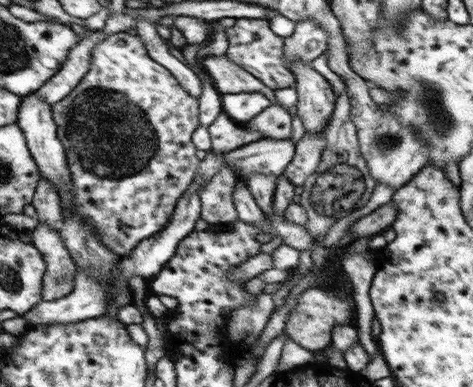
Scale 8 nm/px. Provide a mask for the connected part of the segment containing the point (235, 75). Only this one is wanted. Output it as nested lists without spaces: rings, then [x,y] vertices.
[[[205,57],[202,69],[210,79],[213,86],[221,93],[263,93],[271,104],[277,104],[274,90],[266,87],[253,73],[246,71],[228,57]]]

